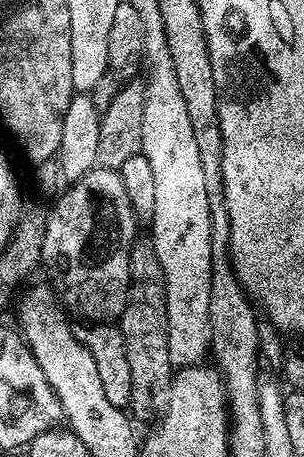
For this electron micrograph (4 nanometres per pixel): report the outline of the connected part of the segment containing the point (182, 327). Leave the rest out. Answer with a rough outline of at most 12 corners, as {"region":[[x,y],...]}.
{"region":[[149,39],[141,154],[167,353],[211,351],[211,205],[183,93]]}

